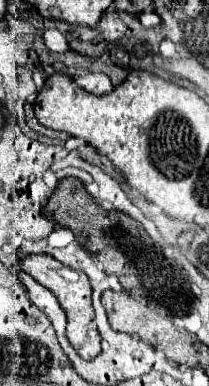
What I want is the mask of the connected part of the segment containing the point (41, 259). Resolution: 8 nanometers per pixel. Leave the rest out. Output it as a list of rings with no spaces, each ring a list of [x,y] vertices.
[[[46,253],[28,255],[22,261],[22,269],[28,275],[32,275],[36,281],[40,281],[40,285],[44,285],[46,289],[50,289],[58,297],[62,309],[68,315],[68,341],[72,343],[72,347],[78,351],[78,355],[82,359],[94,359],[100,353],[100,333],[98,333],[96,323],[94,323],[92,287],[88,283],[88,277],[84,273],[80,273],[80,271],[68,269],[66,265],[62,265],[52,255],[46,255]]]

